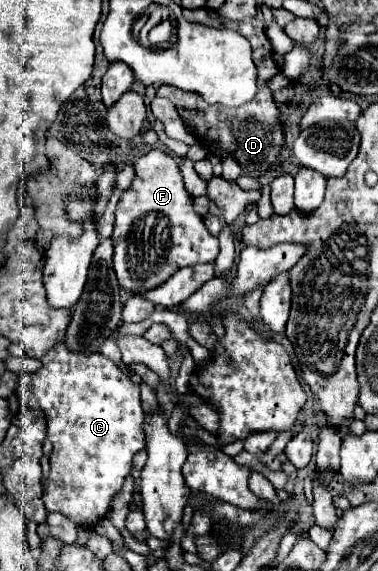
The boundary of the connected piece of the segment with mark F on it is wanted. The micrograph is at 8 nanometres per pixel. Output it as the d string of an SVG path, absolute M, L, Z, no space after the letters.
M151 150L149 154L137 158L135 162L135 180L121 192L119 204L115 210L115 228L113 228L113 270L119 284L131 294L145 294L147 290L159 286L183 266L195 266L213 262L219 254L219 240L211 236L203 224L203 218L193 208L193 198L183 186L183 176L173 156L163 150Z

